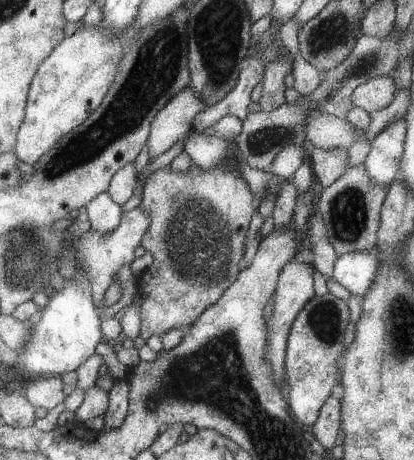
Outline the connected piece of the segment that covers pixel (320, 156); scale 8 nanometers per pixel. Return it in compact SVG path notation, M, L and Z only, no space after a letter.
M314 147L311 153L311 170L322 188L329 187L347 169L347 149L324 150Z

